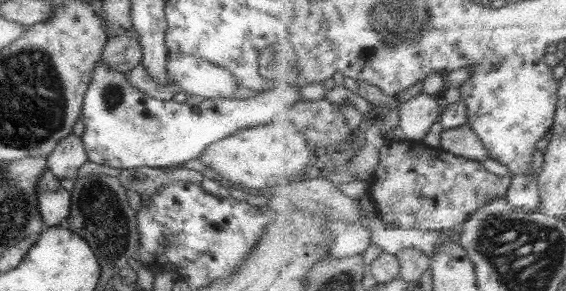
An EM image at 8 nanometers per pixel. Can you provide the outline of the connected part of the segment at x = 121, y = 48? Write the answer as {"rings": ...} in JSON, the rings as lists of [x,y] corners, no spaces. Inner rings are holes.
{"rings":[[[128,30],[108,37],[100,54],[100,62],[125,75],[140,64],[141,57],[137,35]]]}

